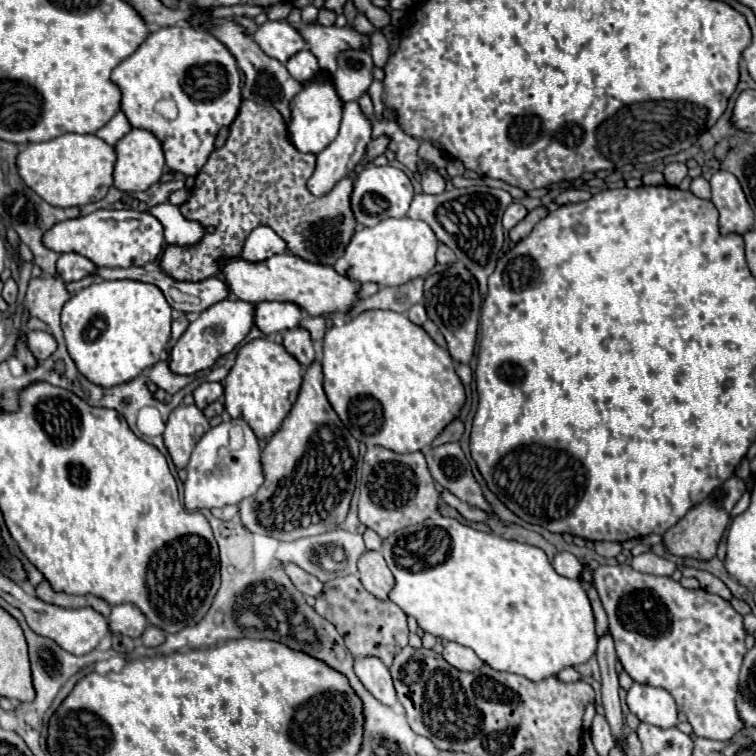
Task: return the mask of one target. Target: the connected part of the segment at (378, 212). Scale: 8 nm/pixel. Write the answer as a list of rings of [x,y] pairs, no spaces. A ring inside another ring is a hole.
[[[370,166],[358,172],[354,190],[352,190],[352,210],[358,224],[376,226],[386,218],[402,218],[408,212],[408,206],[414,198],[414,188],[410,178],[394,166]]]

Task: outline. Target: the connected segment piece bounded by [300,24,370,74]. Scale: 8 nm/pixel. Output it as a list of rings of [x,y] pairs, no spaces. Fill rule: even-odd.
[[[320,24],[302,26],[300,34],[310,44],[312,54],[318,58],[318,64],[322,70],[328,70],[330,74],[338,68],[338,54],[346,50],[370,50],[370,36],[360,34],[352,26],[338,28],[330,26],[324,28]]]

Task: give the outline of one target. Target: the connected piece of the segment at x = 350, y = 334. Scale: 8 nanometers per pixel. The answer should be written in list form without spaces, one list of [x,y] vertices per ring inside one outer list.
[[[390,310],[362,312],[342,326],[332,326],[324,336],[322,368],[326,396],[350,434],[358,442],[368,444],[370,440],[372,444],[398,454],[410,454],[430,446],[432,440],[458,418],[466,402],[464,386],[448,350],[442,350],[424,328],[412,324],[406,314]]]

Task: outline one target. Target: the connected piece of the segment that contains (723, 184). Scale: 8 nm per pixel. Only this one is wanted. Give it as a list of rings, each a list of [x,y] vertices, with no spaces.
[[[720,170],[710,178],[710,186],[712,202],[720,214],[720,232],[722,234],[748,232],[754,224],[754,216],[736,176]]]

